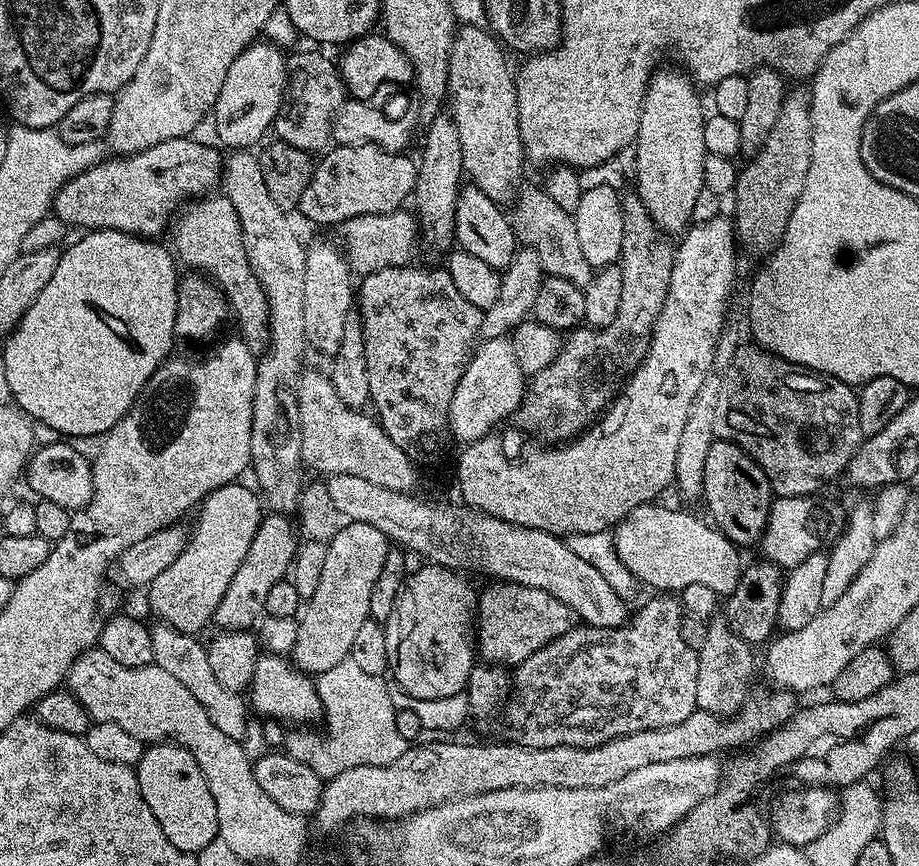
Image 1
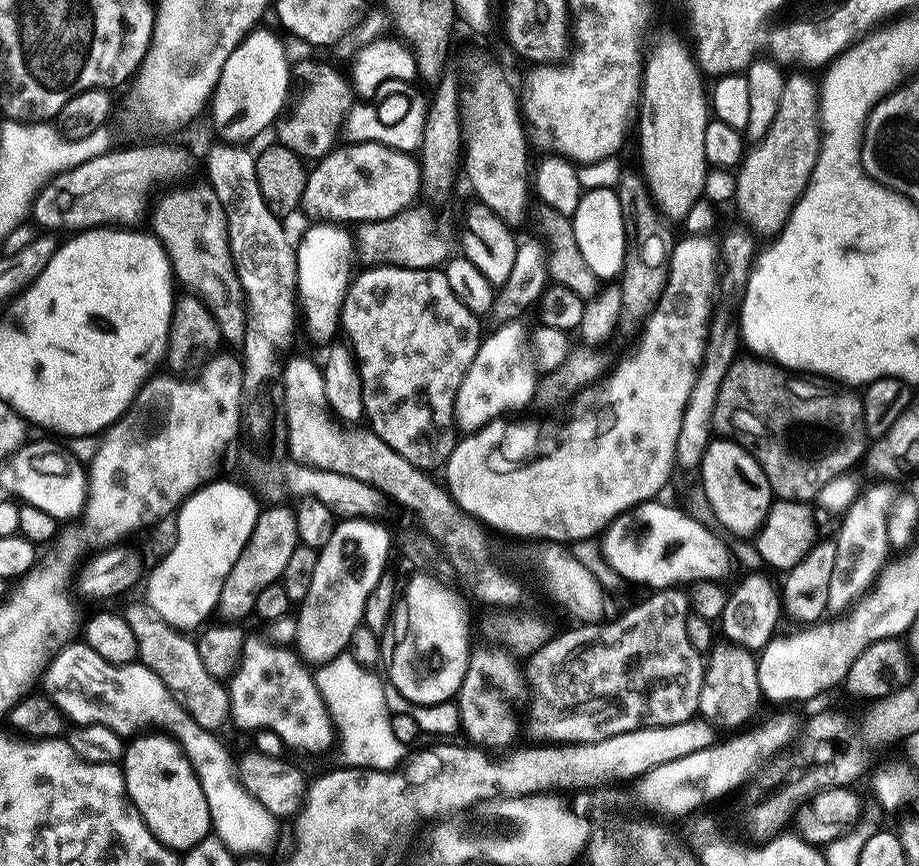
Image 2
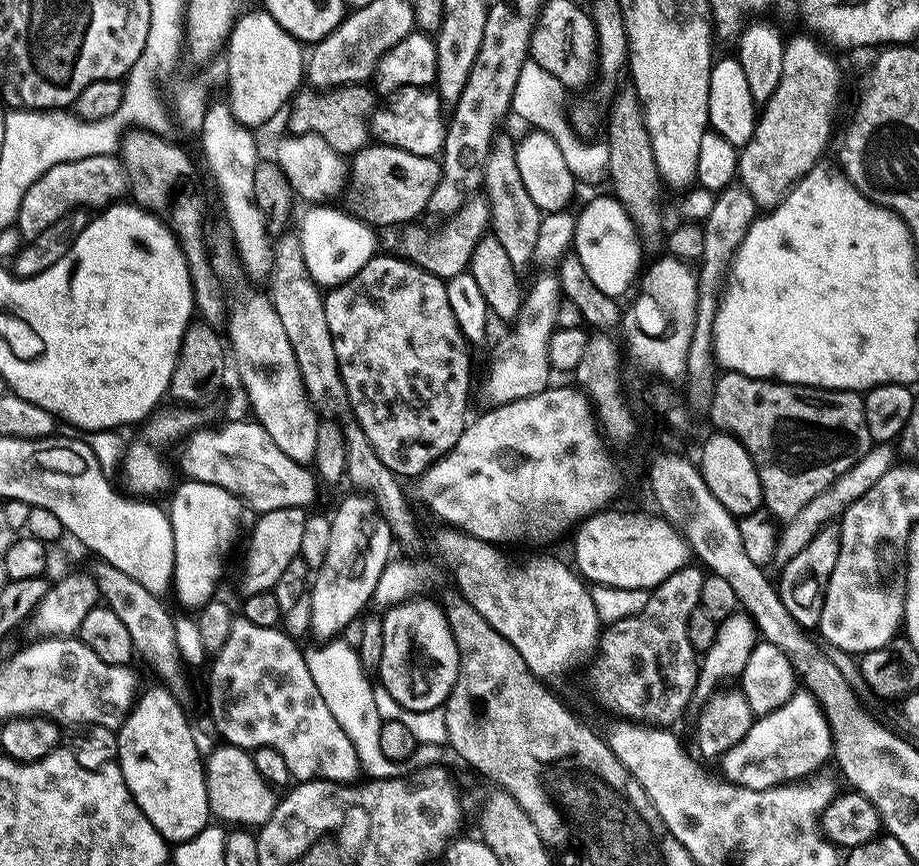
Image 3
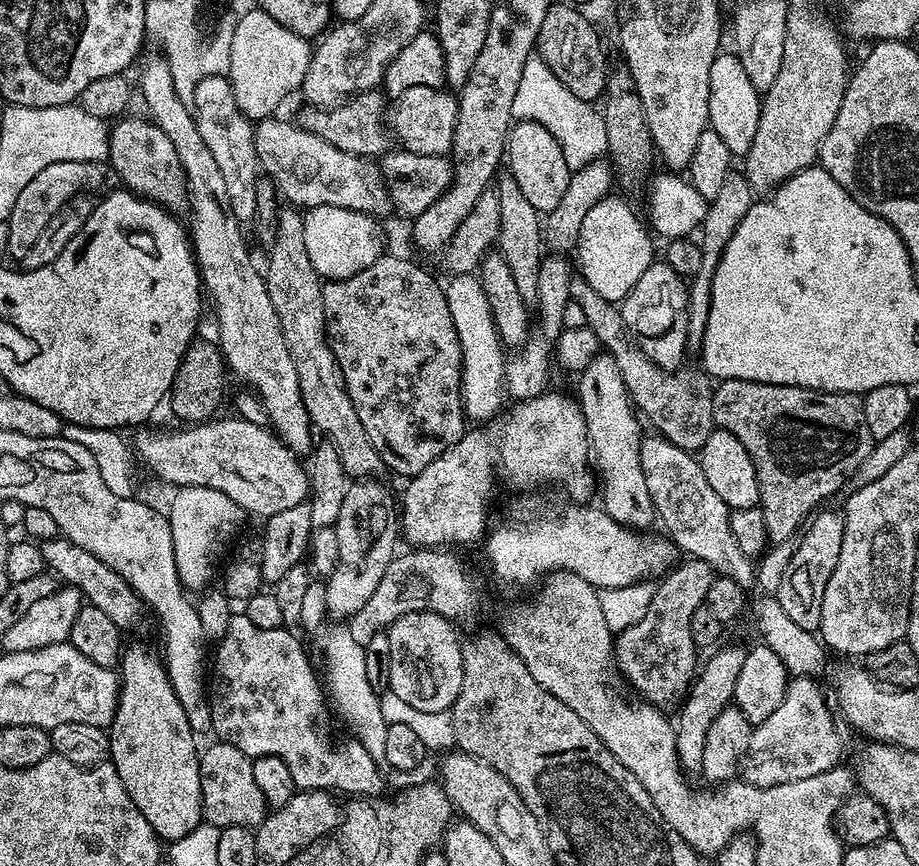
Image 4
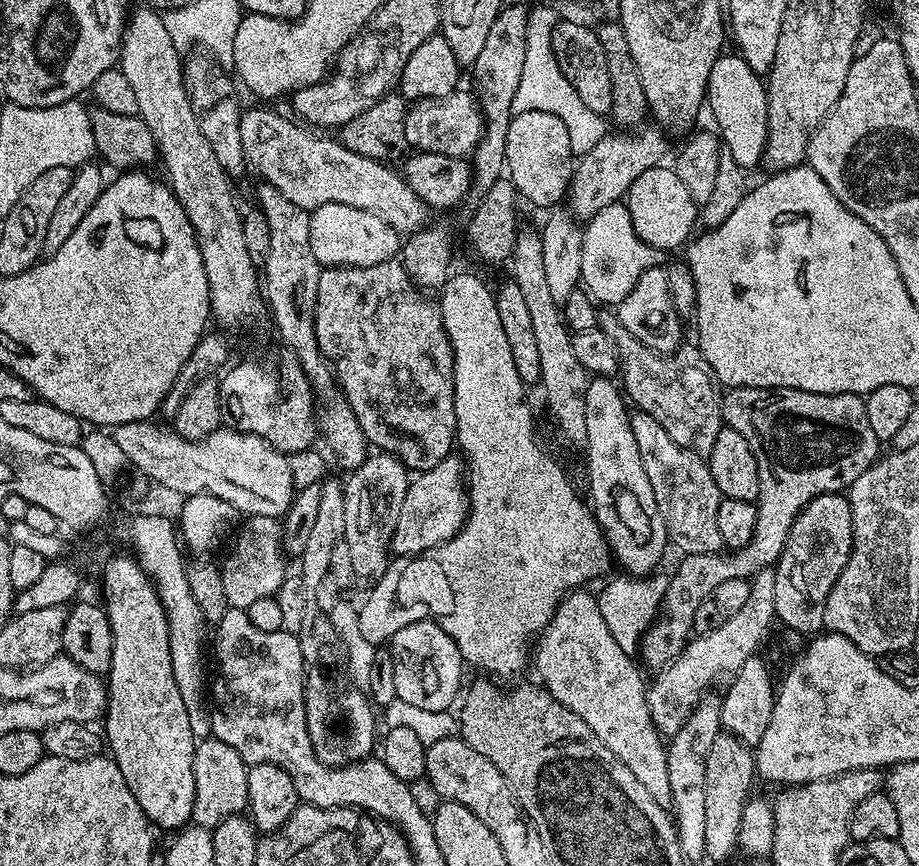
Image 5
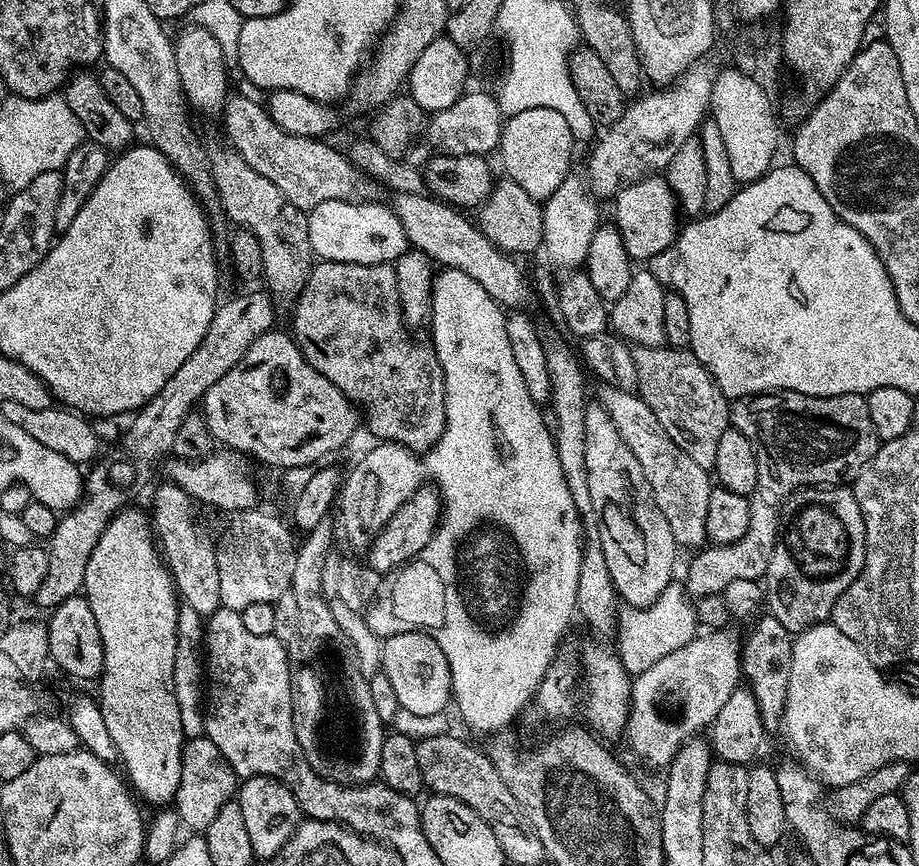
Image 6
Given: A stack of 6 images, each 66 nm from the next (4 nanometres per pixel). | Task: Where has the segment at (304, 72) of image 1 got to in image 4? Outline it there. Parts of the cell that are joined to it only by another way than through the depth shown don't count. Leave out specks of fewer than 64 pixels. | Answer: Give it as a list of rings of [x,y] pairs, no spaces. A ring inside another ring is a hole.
[[[373,90],[370,92],[357,92],[355,96],[353,96],[335,106],[304,106],[304,109],[302,109],[300,112],[300,119],[298,119],[298,124],[304,130],[306,130],[308,132],[313,132],[314,135],[318,136],[318,138],[322,138],[322,139],[325,139],[326,142],[330,142],[330,145],[336,146],[338,148],[338,150],[345,151],[346,154],[354,155],[359,158],[367,158],[366,156],[376,156],[376,155],[378,155],[377,157],[379,157],[380,155],[387,153],[390,148],[390,145],[388,145],[389,133],[386,131],[386,128],[385,128],[386,133],[384,133],[384,128],[382,125],[380,125],[380,119],[382,119],[383,116],[385,119],[385,116],[386,116],[386,104],[385,104],[385,108],[384,108],[384,100],[382,97],[379,96],[380,94],[381,93],[376,90]]]

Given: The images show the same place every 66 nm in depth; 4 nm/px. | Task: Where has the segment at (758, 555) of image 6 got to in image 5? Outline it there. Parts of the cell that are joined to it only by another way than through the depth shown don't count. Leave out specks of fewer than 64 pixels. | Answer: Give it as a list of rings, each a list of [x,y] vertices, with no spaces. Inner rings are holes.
[[[728,388],[720,401],[720,418],[727,427],[738,430],[738,434],[742,434],[742,438],[750,442],[754,462],[758,462],[760,493],[754,501],[757,507],[754,534],[750,542],[746,542],[746,546],[729,552],[721,550],[706,554],[687,554],[683,557],[684,561],[677,566],[676,573],[668,576],[662,618],[657,619],[644,633],[638,649],[639,659],[644,659],[655,670],[667,668],[678,658],[690,640],[694,610],[698,610],[704,600],[715,597],[722,582],[727,582],[730,578],[751,581],[760,570],[773,567],[780,559],[798,513],[816,496],[827,492],[843,493],[870,465],[876,463],[882,452],[882,442],[866,419],[864,396],[855,392],[818,394],[797,388]]]

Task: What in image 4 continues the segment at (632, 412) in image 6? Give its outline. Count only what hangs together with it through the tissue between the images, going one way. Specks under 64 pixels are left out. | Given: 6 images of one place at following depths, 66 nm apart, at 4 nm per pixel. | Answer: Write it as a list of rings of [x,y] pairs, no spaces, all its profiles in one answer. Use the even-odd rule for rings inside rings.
[[[645,435],[640,441],[640,461],[659,523],[664,523],[663,531],[670,537],[671,543],[679,551],[681,548],[688,552],[684,554],[691,559],[706,562],[713,573],[734,578],[739,588],[751,589],[756,584],[757,569],[750,557],[738,550],[738,542],[734,542],[728,521],[730,509],[724,505],[722,498],[718,498],[718,494],[714,494],[710,482],[706,482],[699,459],[693,453],[674,446],[663,436],[651,435]]]

